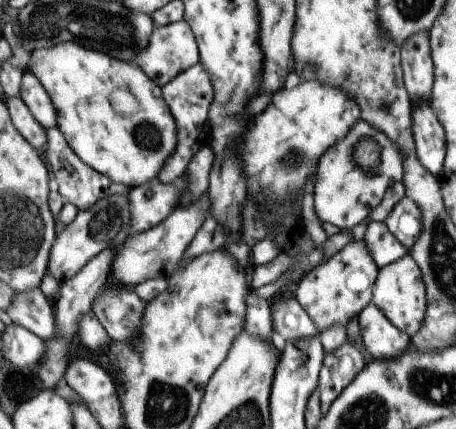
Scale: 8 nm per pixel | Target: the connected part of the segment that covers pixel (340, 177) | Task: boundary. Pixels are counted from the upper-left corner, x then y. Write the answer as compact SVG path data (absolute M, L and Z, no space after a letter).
M358 119L336 144L317 160L312 176L313 207L319 221L329 230L351 229L364 220L382 200L387 185L401 182L403 154L377 128Z

